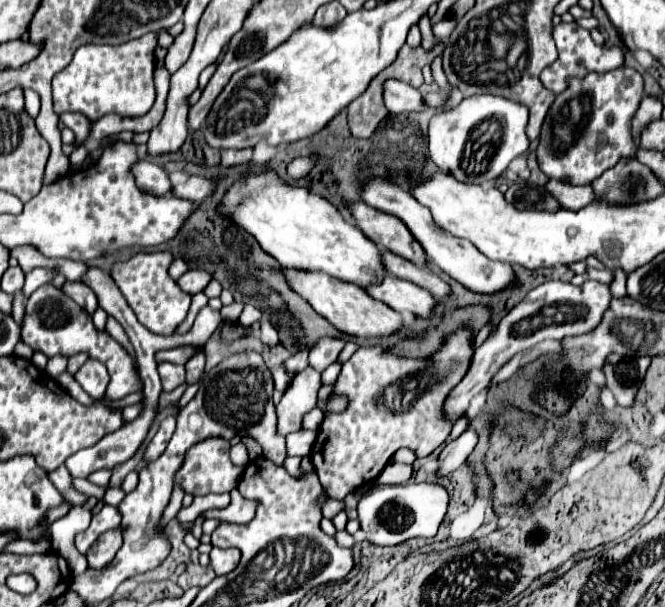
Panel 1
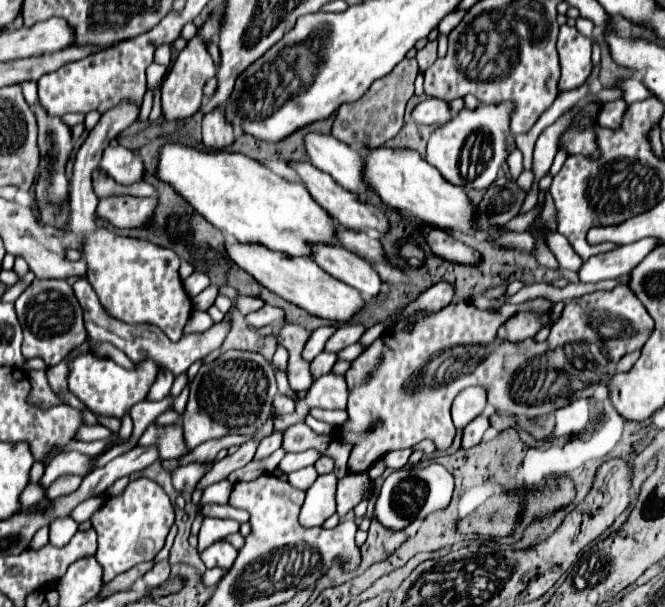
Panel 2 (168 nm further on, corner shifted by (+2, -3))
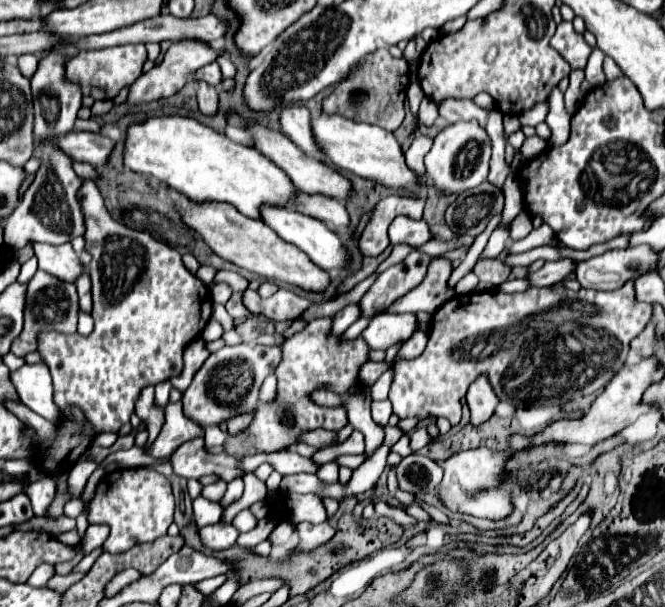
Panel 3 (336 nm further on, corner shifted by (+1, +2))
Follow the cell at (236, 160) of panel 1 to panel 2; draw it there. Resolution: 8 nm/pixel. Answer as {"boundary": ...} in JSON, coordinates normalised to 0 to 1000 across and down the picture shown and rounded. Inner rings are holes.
{"boundary":[[[334,175],[307,191],[304,224],[307,224],[307,241],[313,247],[337,247],[355,234],[355,224],[346,204],[337,198]]]}

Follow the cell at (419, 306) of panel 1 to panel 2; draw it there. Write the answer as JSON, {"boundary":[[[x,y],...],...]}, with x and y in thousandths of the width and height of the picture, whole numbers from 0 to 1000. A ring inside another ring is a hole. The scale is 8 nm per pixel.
{"boundary":[[[475,405],[472,432],[502,458],[535,474],[550,494],[562,494],[574,481],[577,465],[565,442],[514,405]]]}

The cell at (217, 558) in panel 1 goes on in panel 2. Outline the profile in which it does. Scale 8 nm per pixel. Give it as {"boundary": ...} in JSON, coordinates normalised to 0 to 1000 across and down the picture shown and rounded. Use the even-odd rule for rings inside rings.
{"boundary":[[[322,893],[319,900],[313,900],[301,913],[301,919],[310,929],[310,936],[337,936],[337,939],[343,939],[352,929],[355,913],[358,913],[355,903],[349,903],[346,896],[340,896],[340,893]]]}

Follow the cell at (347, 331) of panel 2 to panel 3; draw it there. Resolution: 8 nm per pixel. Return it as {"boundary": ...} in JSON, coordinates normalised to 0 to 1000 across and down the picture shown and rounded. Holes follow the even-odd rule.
{"boundary":[[[618,414],[603,433],[585,440],[576,446],[564,466],[555,473],[555,479],[543,493],[543,519],[561,519],[570,512],[570,506],[585,506],[594,499],[600,489],[612,486],[633,460],[639,460],[639,446],[645,440],[651,423],[633,417],[633,414]]]}

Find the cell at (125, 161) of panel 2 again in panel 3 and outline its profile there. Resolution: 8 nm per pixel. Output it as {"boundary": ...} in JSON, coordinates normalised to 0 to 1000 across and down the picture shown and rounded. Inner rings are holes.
{"boundary":[[[107,216],[104,222],[83,229],[83,236],[107,262],[137,269],[140,275],[155,275],[170,245],[170,232],[164,226],[137,216]]]}

